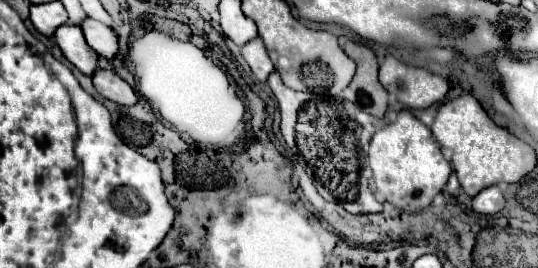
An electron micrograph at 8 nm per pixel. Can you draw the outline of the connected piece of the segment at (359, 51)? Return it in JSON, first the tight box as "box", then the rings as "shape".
{"box":[338,38,388,118],"shape":[[[340,38],[338,44],[356,62],[356,74],[344,90],[344,98],[358,108],[364,108],[368,114],[382,118],[388,108],[388,92],[378,82],[378,64],[374,52],[366,46],[354,44],[348,38]]]}

